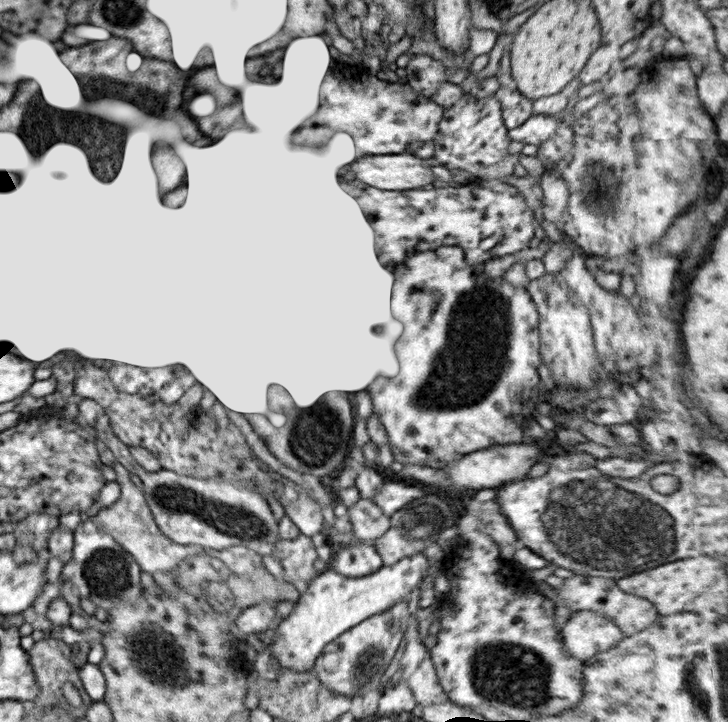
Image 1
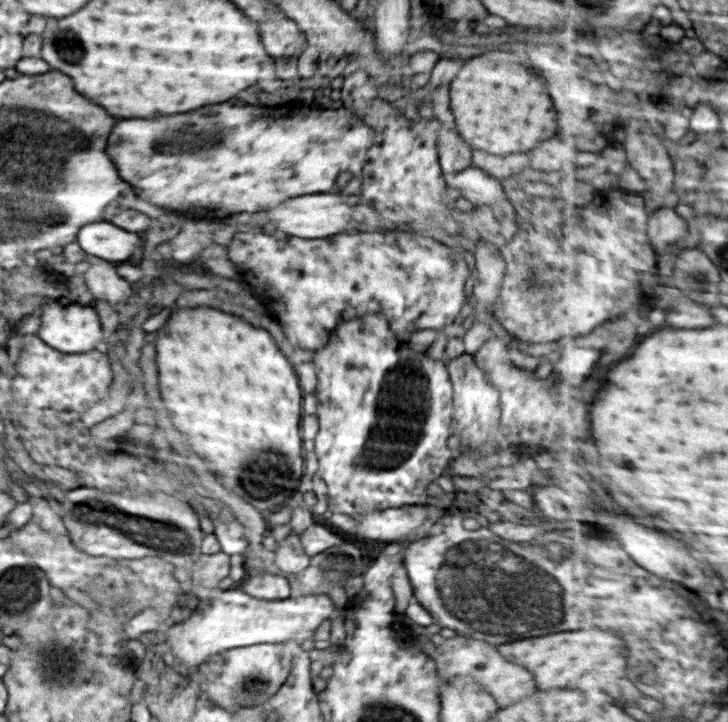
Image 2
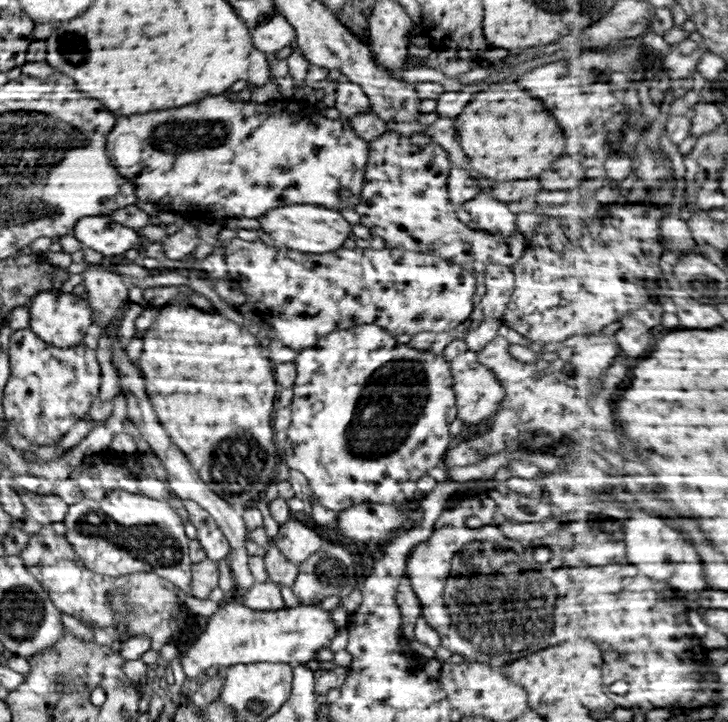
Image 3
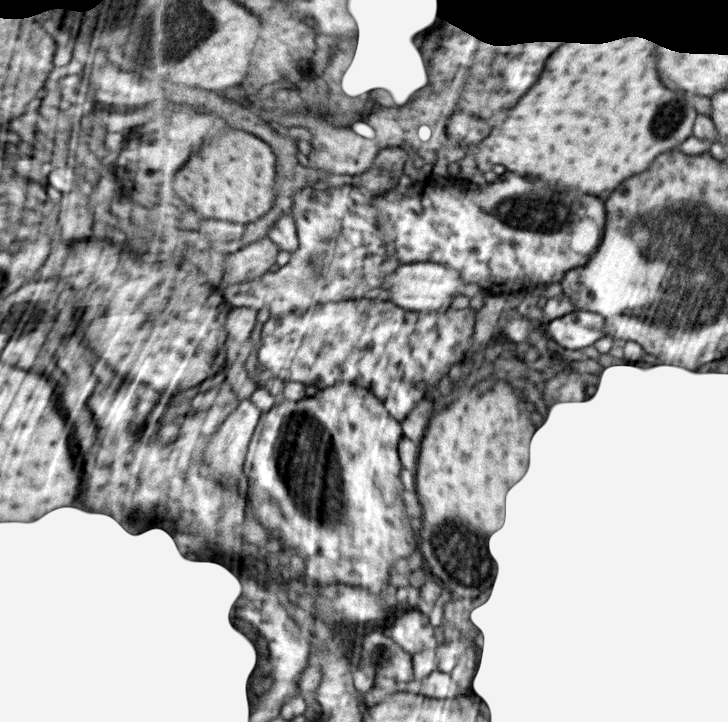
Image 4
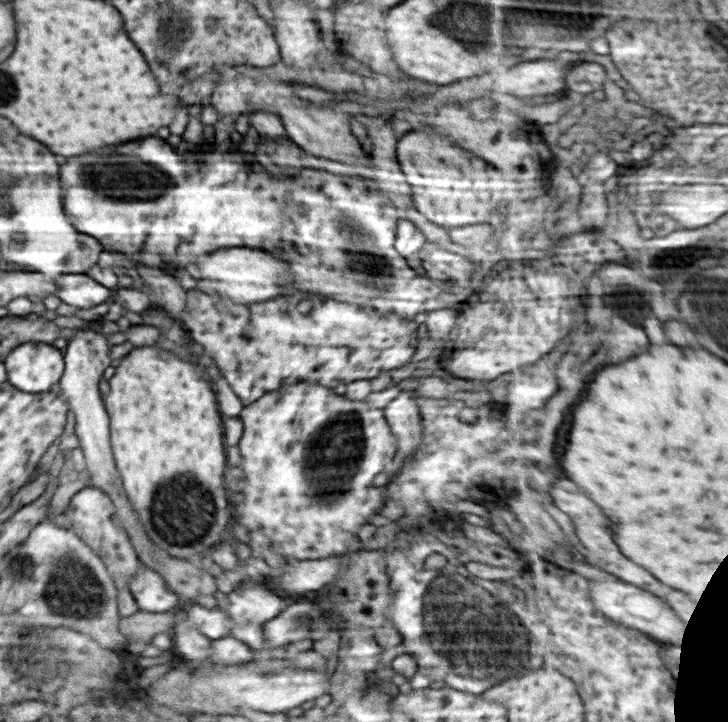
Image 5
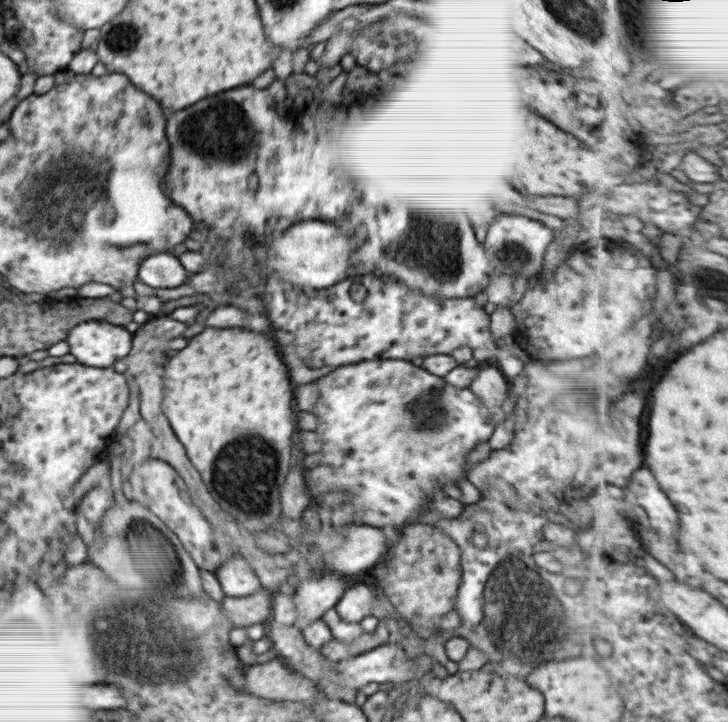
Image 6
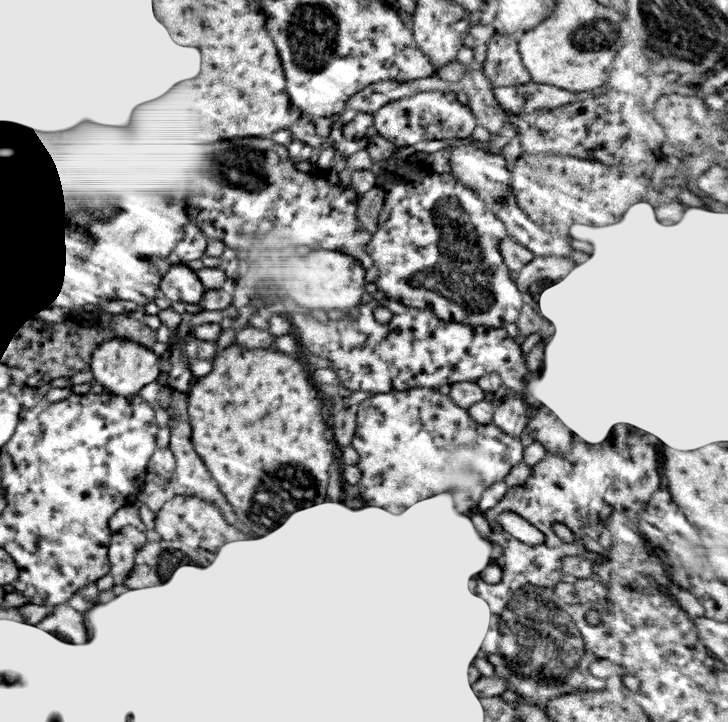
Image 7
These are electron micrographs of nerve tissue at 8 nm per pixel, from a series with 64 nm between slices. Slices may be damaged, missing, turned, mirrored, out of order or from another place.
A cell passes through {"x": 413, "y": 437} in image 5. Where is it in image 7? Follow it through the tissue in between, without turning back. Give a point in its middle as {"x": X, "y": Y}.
{"x": 512, "y": 416}

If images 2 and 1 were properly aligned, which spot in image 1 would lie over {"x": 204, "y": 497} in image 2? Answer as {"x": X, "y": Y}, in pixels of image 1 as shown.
{"x": 263, "y": 472}

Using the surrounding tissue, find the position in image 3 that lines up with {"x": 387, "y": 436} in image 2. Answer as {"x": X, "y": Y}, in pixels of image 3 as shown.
{"x": 372, "y": 425}

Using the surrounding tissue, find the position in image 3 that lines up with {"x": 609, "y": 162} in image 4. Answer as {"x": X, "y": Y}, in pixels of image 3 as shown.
{"x": 122, "y": 83}

